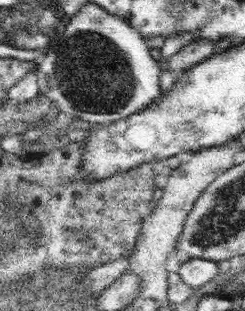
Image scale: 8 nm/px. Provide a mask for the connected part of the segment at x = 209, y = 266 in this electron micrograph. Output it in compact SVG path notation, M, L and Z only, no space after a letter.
M194 257L181 262L178 273L181 281L193 292L206 286L220 274L220 261Z

